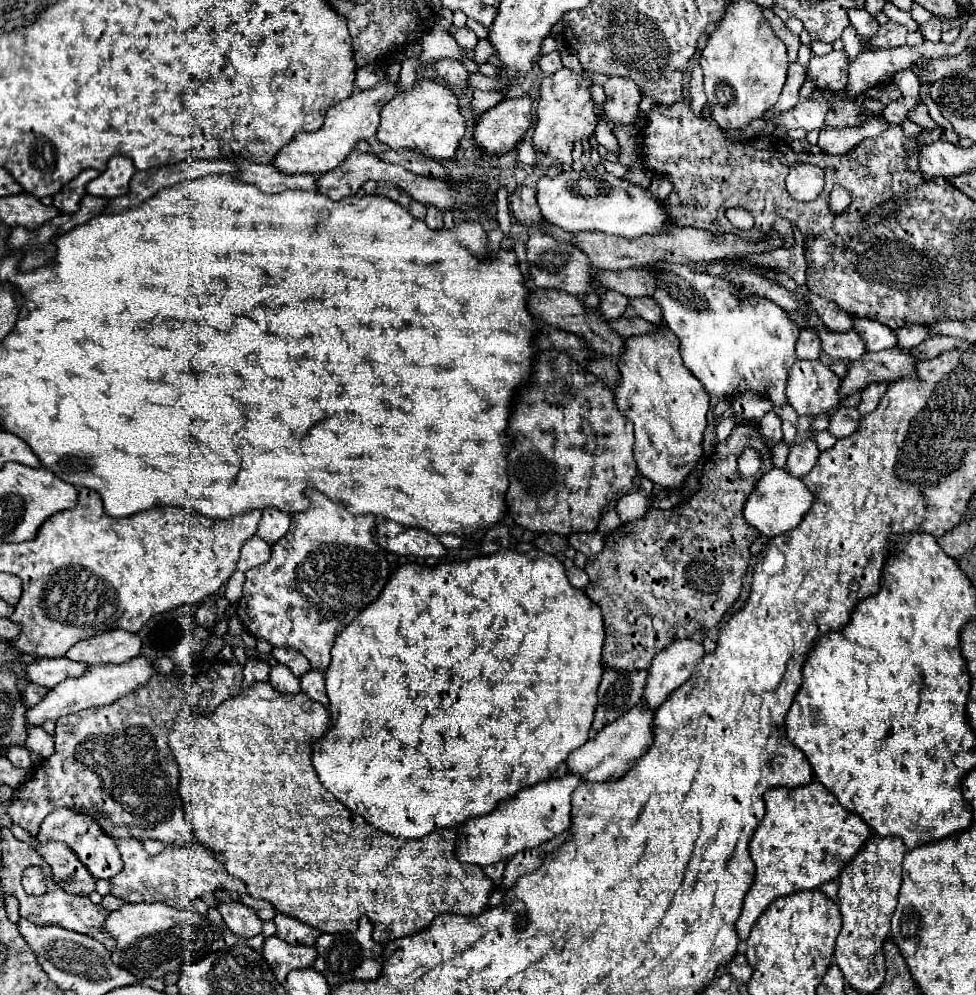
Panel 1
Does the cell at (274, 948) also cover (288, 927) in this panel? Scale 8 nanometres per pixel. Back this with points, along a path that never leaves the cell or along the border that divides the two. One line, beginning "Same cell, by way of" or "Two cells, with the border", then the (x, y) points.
Two cells, with the border (276, 934), (280, 939), (286, 941), (286, 943), (290, 943), (290, 945), (315, 945)

